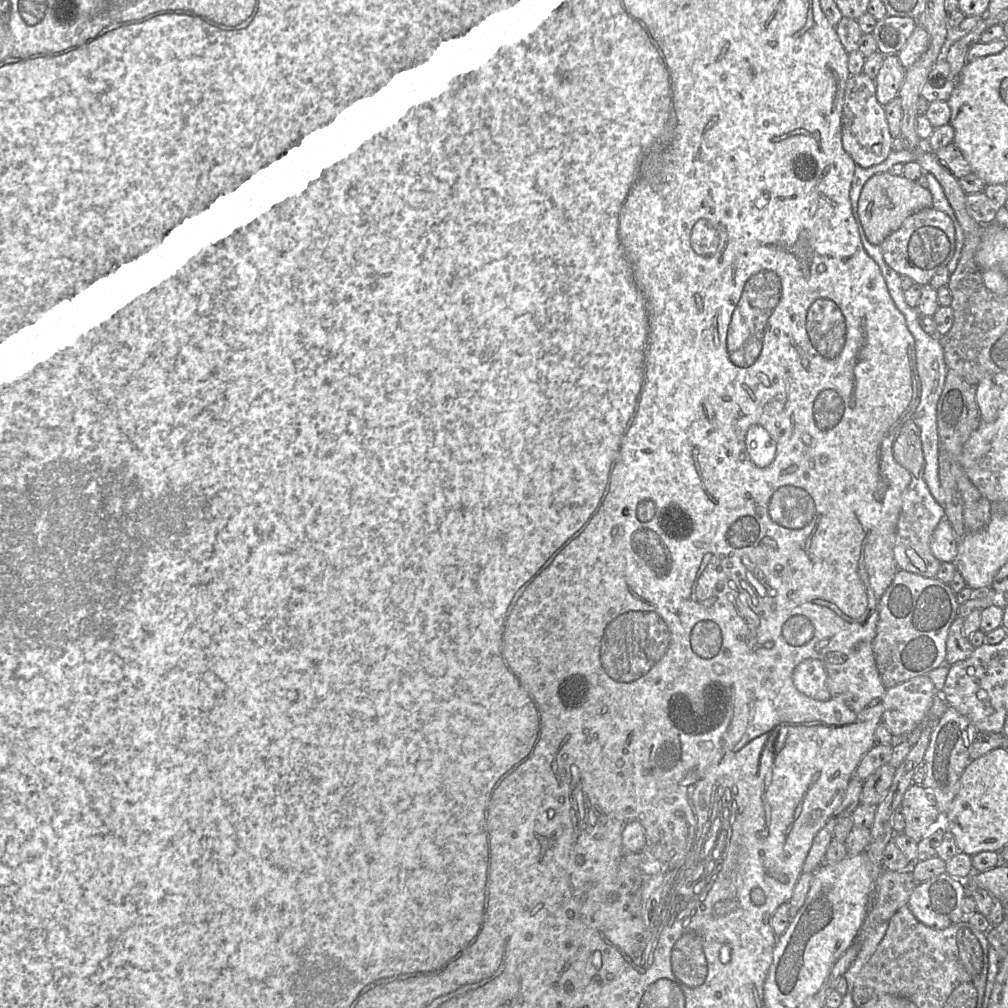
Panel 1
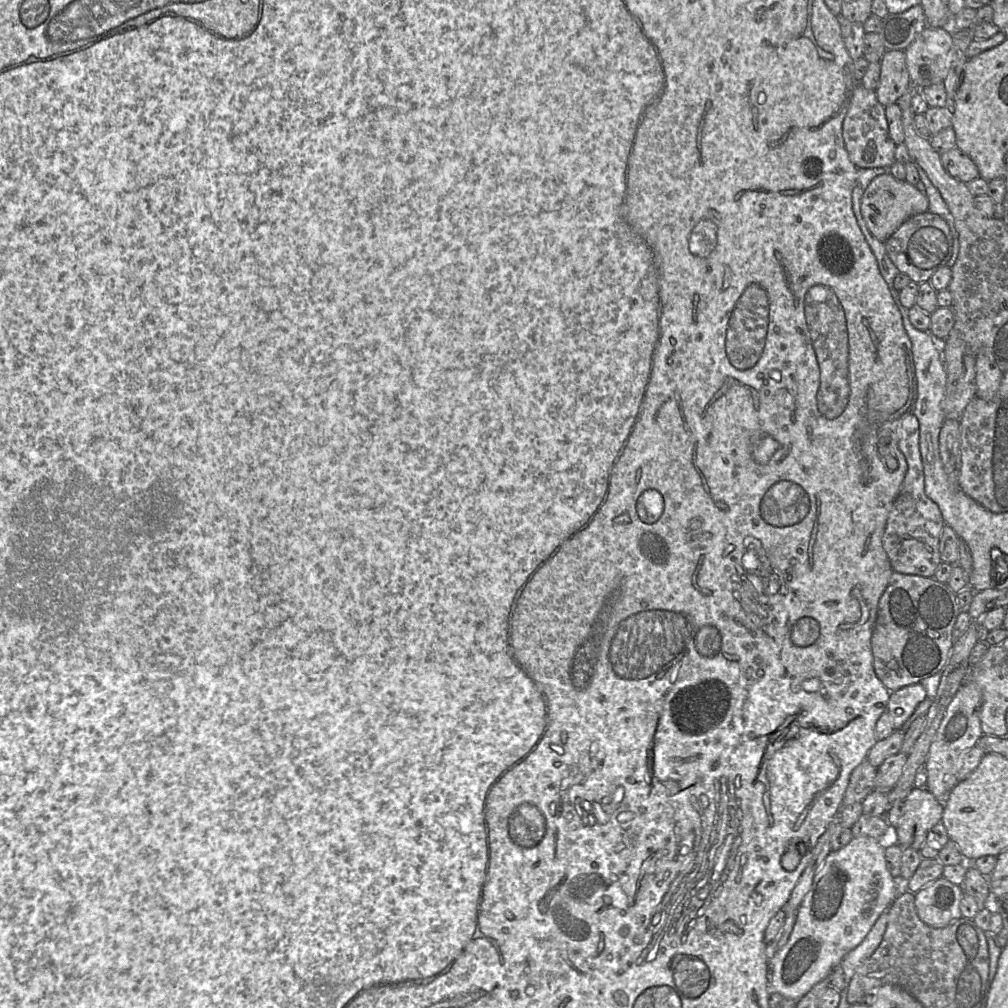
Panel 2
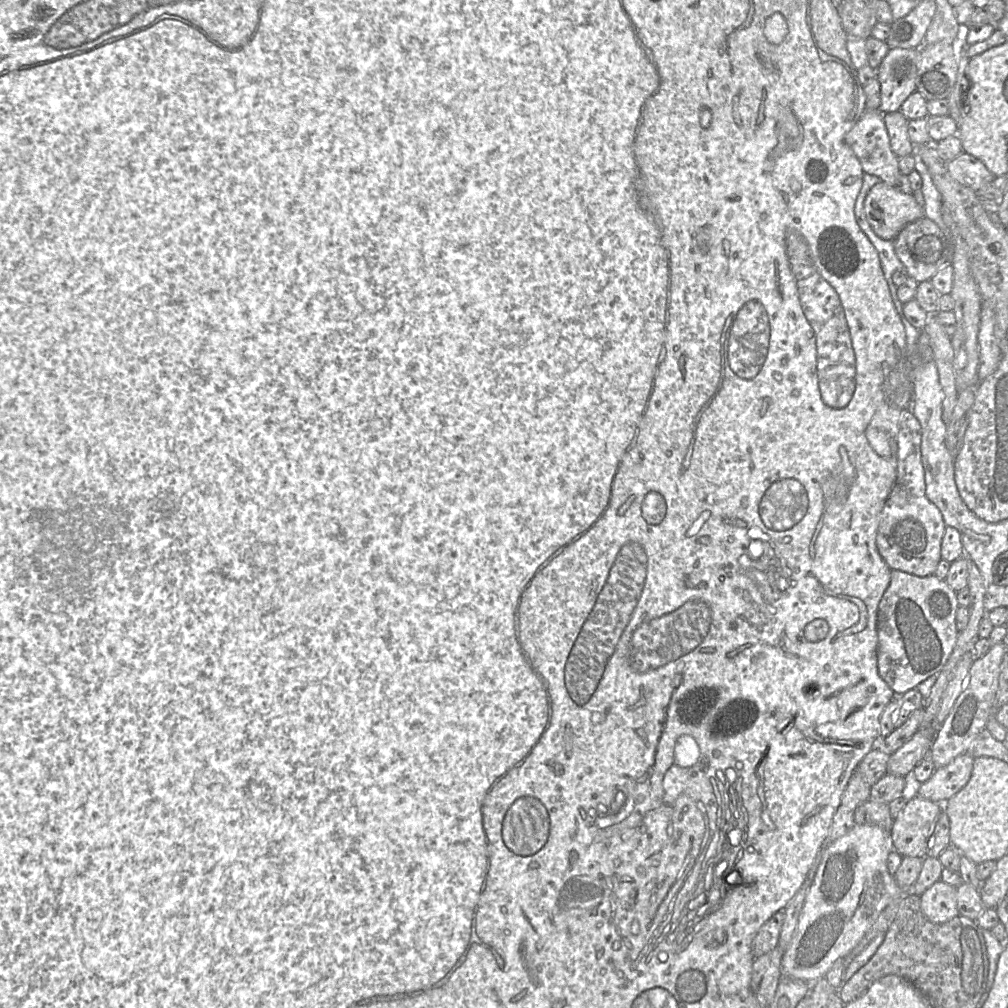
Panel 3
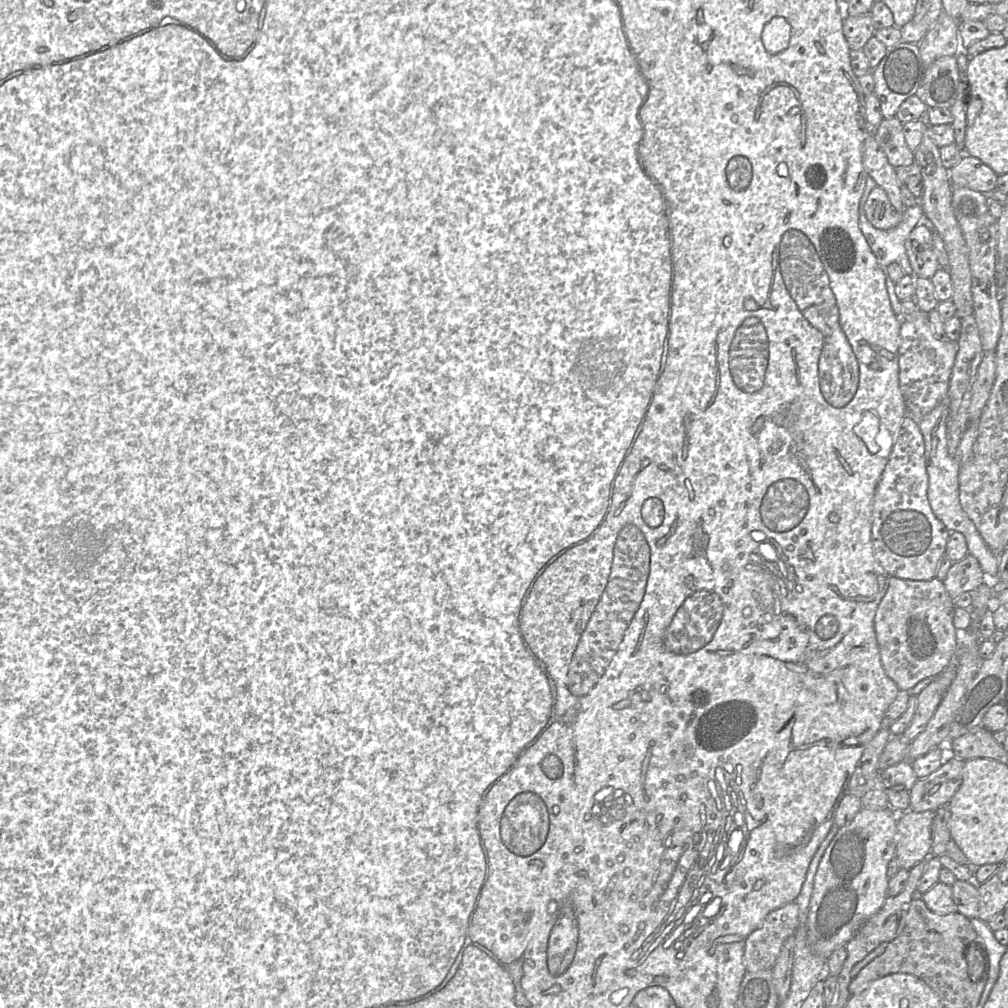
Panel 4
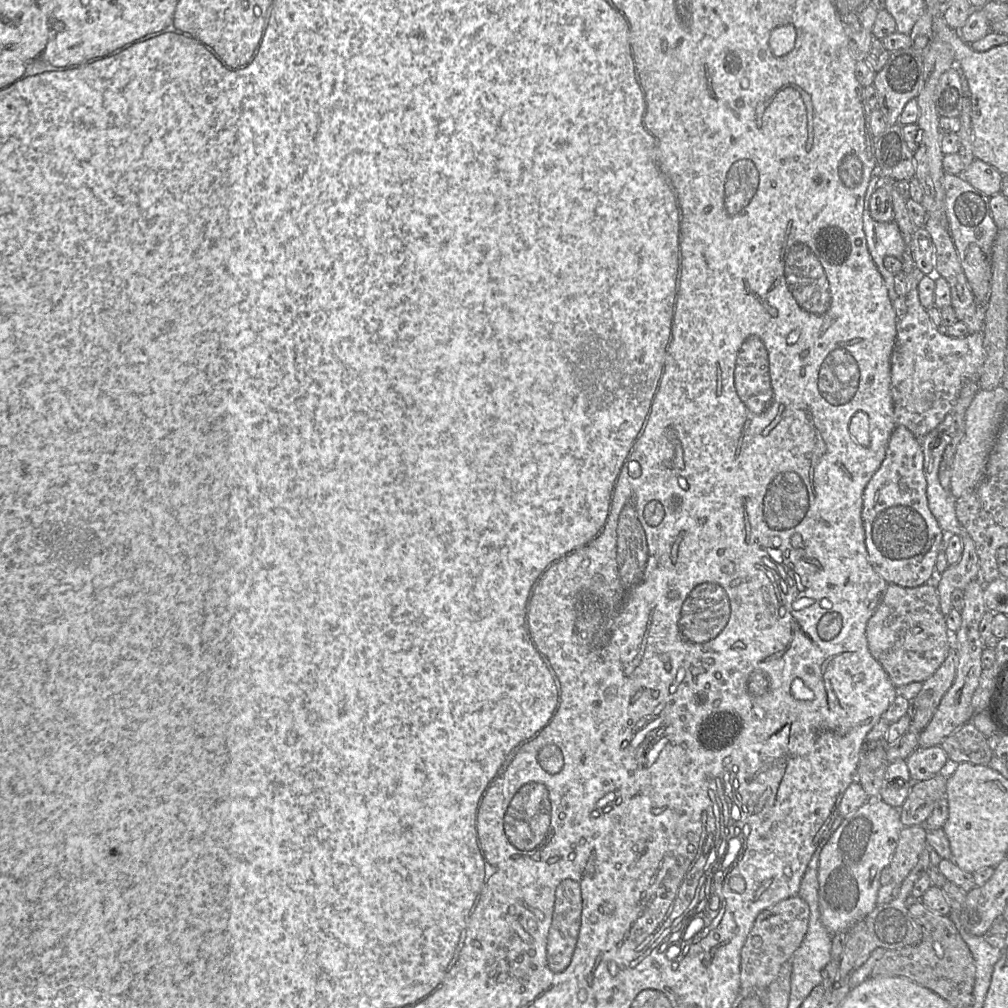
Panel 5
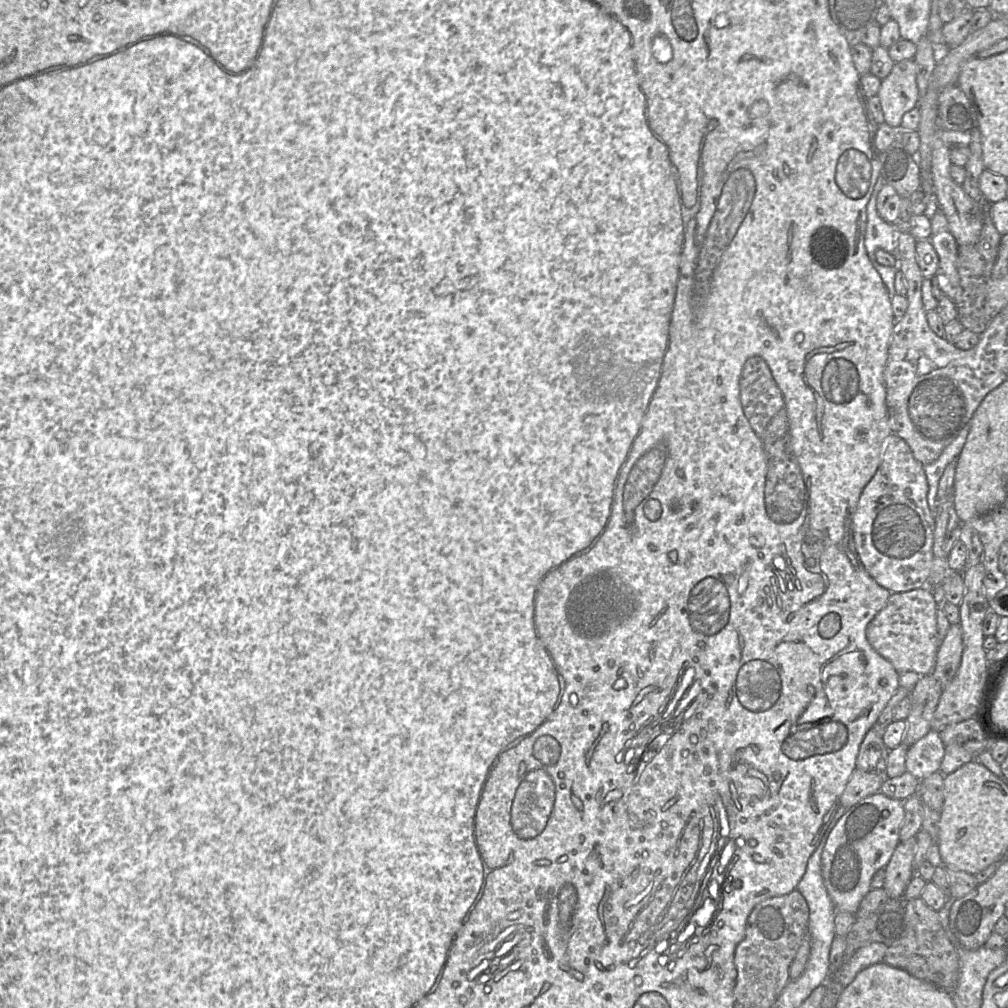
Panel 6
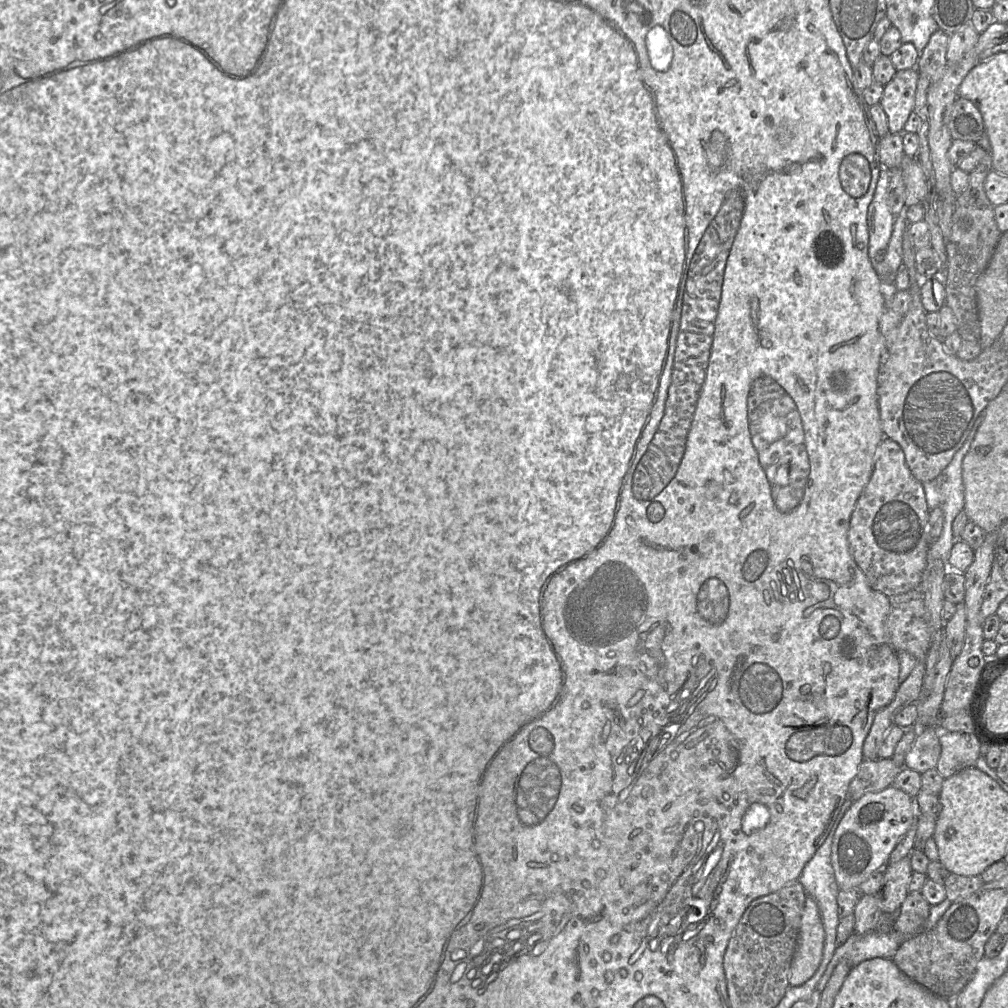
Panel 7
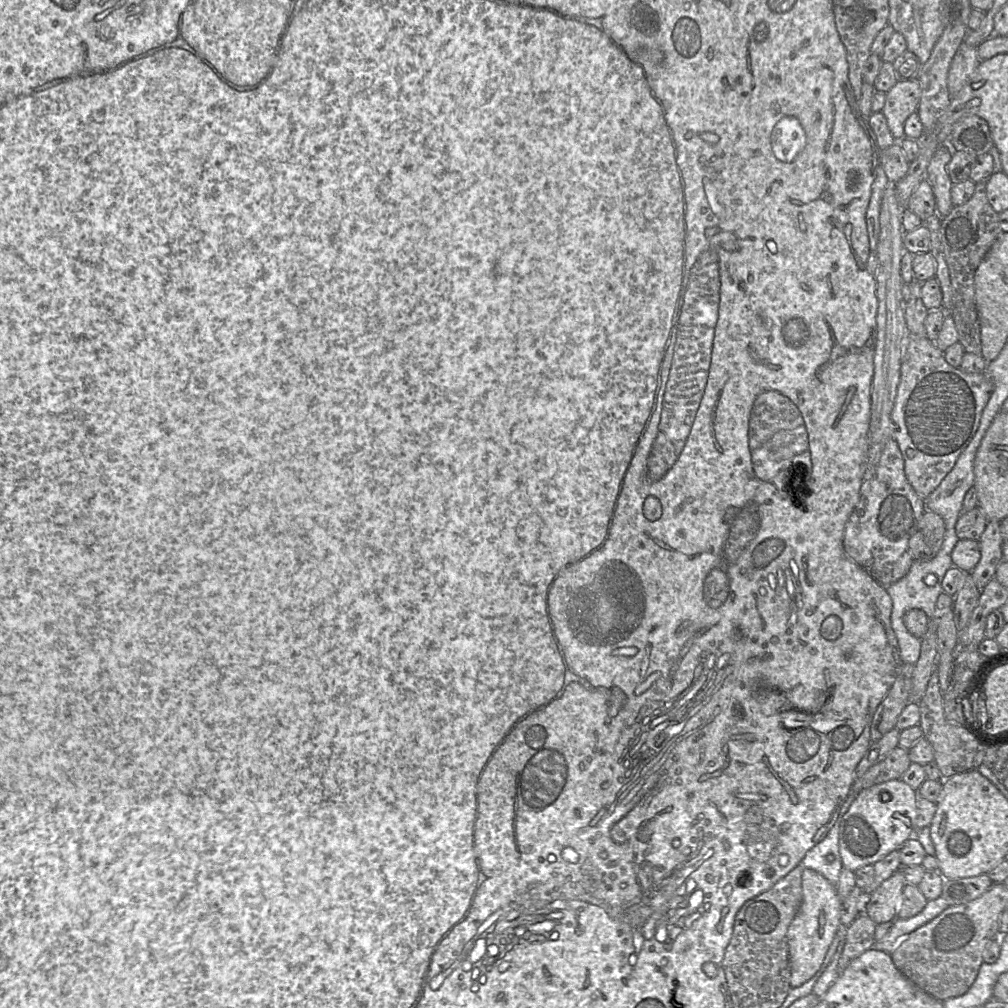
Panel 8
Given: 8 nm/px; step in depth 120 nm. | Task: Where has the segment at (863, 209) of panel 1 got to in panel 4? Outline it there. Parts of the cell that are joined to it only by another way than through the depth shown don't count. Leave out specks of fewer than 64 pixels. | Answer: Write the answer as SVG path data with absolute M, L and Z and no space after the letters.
M880 186L872 189L865 204L868 221L877 229L889 230L896 227L903 218L891 204L886 192Z

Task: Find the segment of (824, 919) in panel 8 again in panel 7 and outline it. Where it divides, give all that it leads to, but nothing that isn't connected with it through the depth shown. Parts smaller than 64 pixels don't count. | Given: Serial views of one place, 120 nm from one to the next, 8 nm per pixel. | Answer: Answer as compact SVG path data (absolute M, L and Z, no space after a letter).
M806 896L797 945L789 972L790 986L800 986L817 971L823 956L825 931L818 906Z

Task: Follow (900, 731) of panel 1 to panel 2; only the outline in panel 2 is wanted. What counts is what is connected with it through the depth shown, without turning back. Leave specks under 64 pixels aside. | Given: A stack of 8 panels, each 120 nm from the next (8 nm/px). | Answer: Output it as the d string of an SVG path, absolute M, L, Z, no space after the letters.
M921 683L891 692L886 711L893 718L894 730L899 730L926 698L927 693Z

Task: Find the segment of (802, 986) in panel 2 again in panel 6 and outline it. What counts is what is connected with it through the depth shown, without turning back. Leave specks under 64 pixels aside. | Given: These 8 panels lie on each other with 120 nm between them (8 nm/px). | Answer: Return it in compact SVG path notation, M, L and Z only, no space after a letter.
M878 791L848 808L833 827L822 852L822 874L824 884L836 911L856 915L861 900L871 890L873 875L878 869L884 868L888 864L900 842L900 829L904 817L904 800L890 798Z

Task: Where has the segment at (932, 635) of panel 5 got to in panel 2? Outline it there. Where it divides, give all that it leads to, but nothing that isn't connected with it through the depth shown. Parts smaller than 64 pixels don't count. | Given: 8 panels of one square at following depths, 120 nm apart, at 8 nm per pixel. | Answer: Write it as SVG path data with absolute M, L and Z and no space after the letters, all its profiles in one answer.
M893 571L879 600L871 640L875 673L890 692L942 672L954 644L953 628L961 610L956 593L947 583Z

